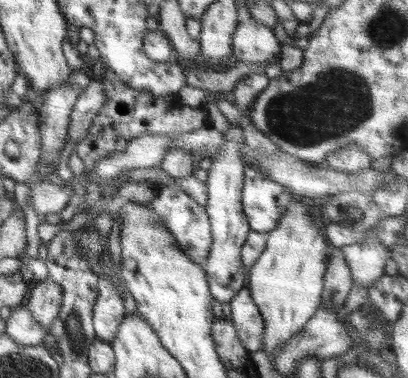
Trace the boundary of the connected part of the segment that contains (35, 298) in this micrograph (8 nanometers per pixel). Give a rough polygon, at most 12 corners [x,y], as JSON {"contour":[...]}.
{"contour":[[46,279],[23,304],[48,333],[58,317],[61,285]]}

